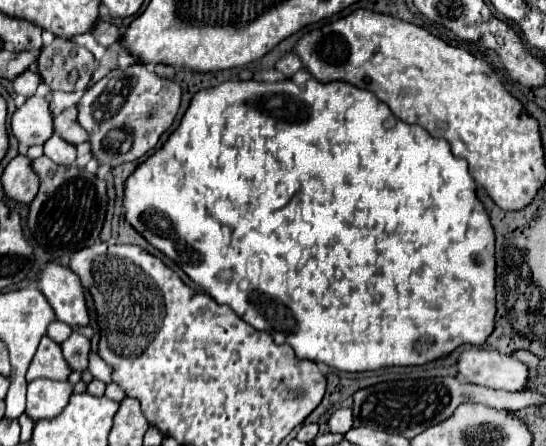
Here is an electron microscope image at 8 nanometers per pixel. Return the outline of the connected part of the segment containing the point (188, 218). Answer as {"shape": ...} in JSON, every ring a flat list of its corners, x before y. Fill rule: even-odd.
{"shape":[[310,78,306,82,306,90,300,90,292,80,258,84,240,84,240,80,230,80,196,92,180,126,168,136,164,146,138,164,138,168,128,176,122,206,126,222,156,250,178,262,178,266,200,288,218,300,218,304,230,306,238,316,252,310,248,322,254,328,268,332,276,344,290,344,298,358,322,362,344,372,412,366,432,362,462,344,480,346,490,336,490,330,494,330,494,230,484,206,476,198,476,184,468,174,466,160,454,156,446,140,432,138,418,124,398,120,372,92,356,88,354,84,340,80,324,84],[222,268,232,268,236,272,230,284,216,282,216,274],[240,280,248,280,250,288,246,292,238,288]]}

